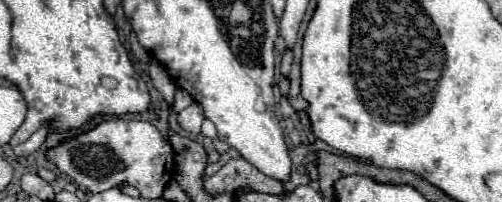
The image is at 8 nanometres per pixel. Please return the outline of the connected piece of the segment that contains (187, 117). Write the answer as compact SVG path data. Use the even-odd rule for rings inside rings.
M190 104L188 108L184 108L180 114L178 114L178 124L182 126L182 130L190 132L190 134L200 134L200 126L202 126L202 120L204 120L204 112L200 108L200 104Z

